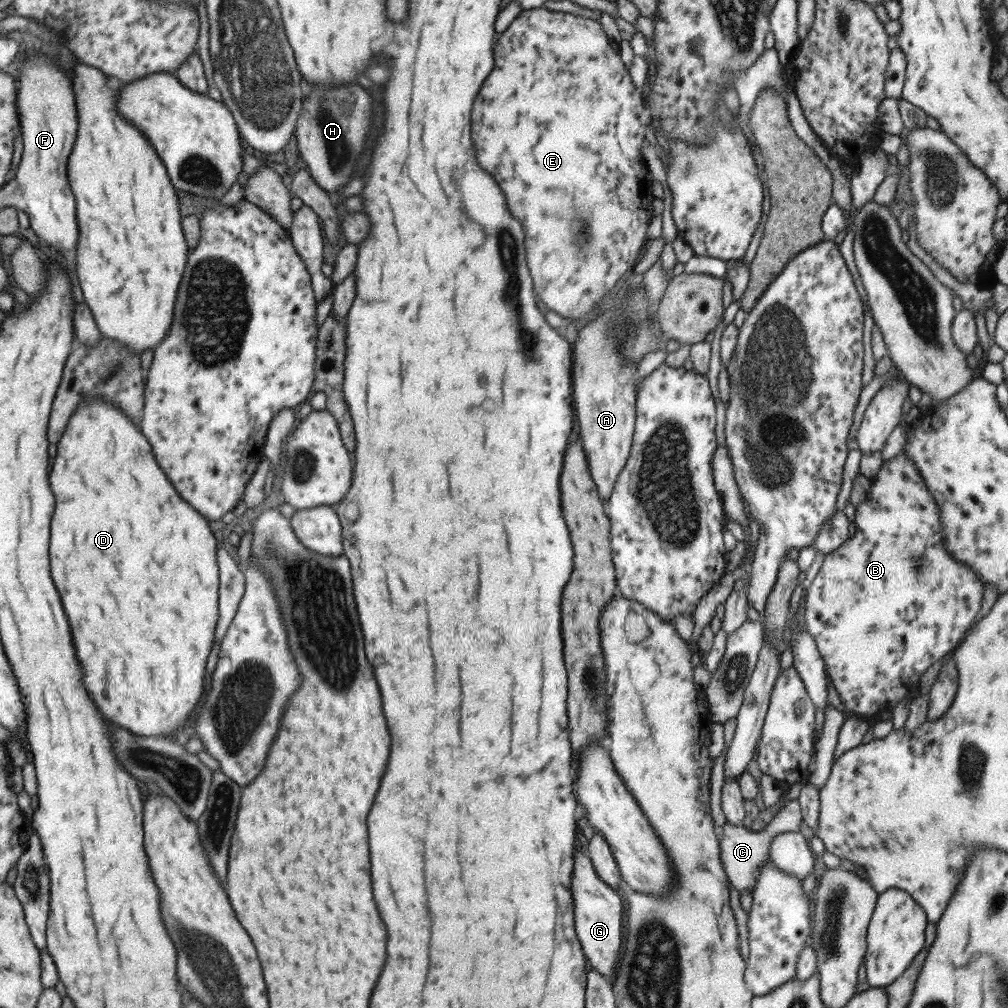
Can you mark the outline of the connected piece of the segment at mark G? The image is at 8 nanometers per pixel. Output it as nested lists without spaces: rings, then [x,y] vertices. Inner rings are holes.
[[[580,851],[572,854],[572,875],[570,878],[571,900],[573,903],[574,931],[582,948],[582,953],[589,962],[590,968],[602,974],[612,984],[613,967],[621,944],[621,920],[623,902],[615,893],[615,888],[609,888],[595,874],[589,857]]]

